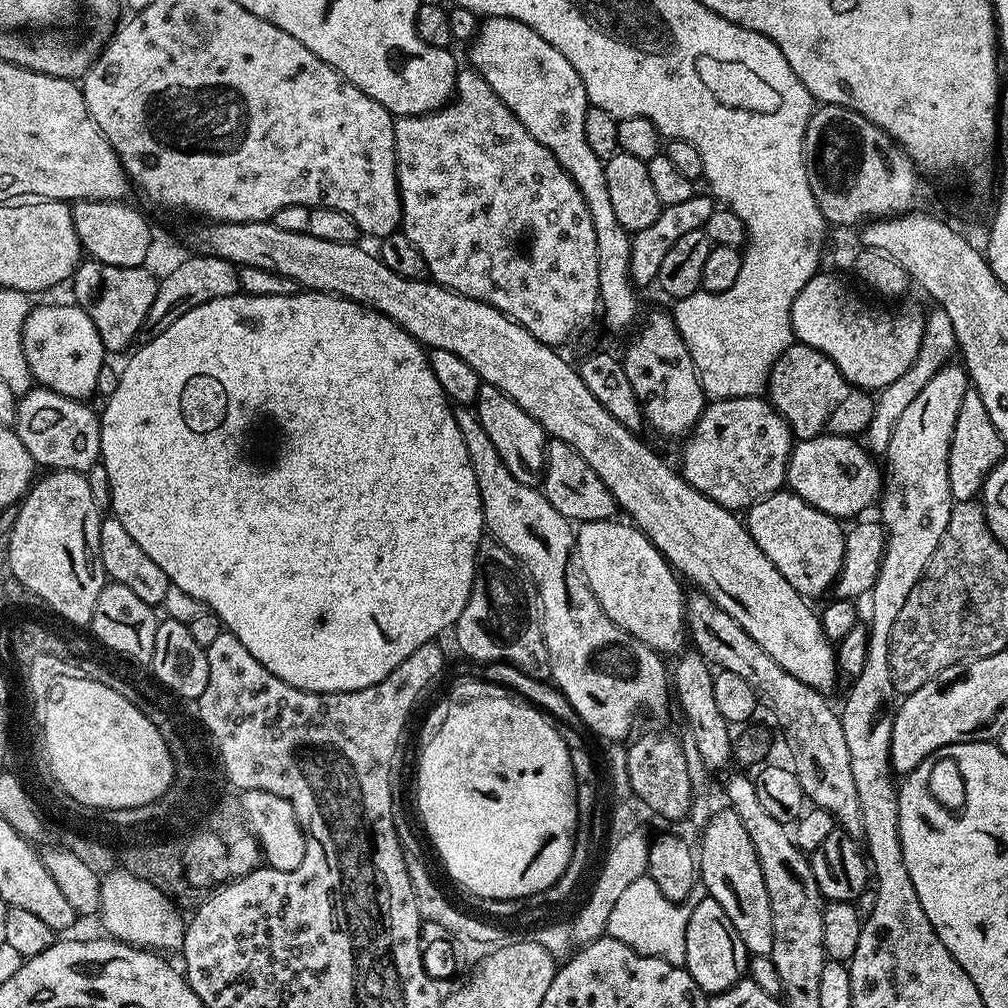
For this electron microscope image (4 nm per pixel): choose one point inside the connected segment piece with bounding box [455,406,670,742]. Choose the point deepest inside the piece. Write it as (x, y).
(608, 676)

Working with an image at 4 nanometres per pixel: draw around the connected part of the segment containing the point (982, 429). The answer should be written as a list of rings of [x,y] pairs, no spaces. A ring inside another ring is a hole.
[[[969,390],[958,406],[958,422],[954,422],[954,438],[950,442],[950,494],[953,501],[976,500],[984,491],[984,483],[995,464],[1005,459],[1005,440],[998,434],[994,422],[990,422],[990,413],[986,411],[986,402],[975,390]]]

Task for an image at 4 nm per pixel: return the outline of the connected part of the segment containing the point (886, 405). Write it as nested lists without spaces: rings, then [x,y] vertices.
[[[938,306],[933,307],[933,312],[929,311],[925,315],[922,346],[918,346],[918,354],[914,358],[914,362],[910,362],[910,370],[906,370],[906,374],[902,374],[902,378],[894,378],[894,382],[879,389],[878,395],[875,397],[872,405],[872,417],[866,429],[866,437],[868,436],[866,444],[873,453],[887,453],[890,434],[894,434],[894,422],[898,422],[898,418],[902,418],[902,410],[906,410],[906,406],[910,406],[910,402],[914,402],[914,398],[918,398],[918,393],[926,387],[926,382],[930,382],[930,378],[934,378],[934,374],[938,374],[938,370],[942,370],[945,364],[957,355],[957,352],[954,322],[950,322],[950,314],[946,314],[946,310],[942,310]]]

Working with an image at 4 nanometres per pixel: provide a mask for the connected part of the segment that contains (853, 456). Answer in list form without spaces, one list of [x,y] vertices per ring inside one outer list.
[[[819,436],[809,440],[796,440],[792,446],[792,453],[788,459],[787,487],[795,492],[810,506],[822,510],[826,514],[837,518],[844,516],[859,517],[863,508],[868,508],[877,503],[882,491],[882,468],[875,464],[873,453],[859,439],[850,436]]]

